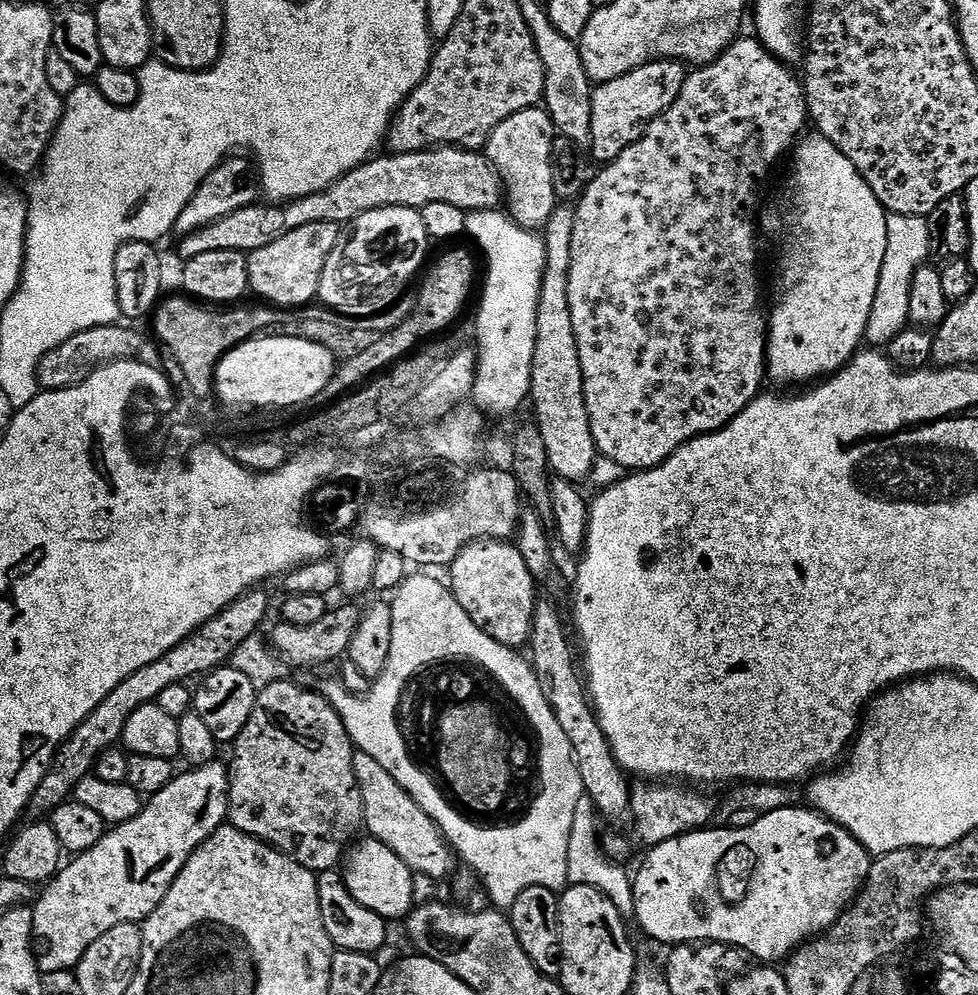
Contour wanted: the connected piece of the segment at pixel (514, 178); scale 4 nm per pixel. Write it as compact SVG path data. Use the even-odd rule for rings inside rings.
M537 106L518 114L510 114L490 134L482 152L504 185L506 211L513 222L523 228L542 230L550 222L550 214L558 207L552 173L552 144L557 138L556 127L547 111Z

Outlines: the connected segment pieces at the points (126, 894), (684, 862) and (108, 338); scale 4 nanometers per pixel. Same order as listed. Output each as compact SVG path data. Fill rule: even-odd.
M220 762L210 764L201 764L193 767L192 772L184 772L173 775L170 786L166 786L166 790L162 790L158 794L154 794L141 807L140 813L134 818L130 818L130 822L118 824L109 827L104 833L104 837L98 842L98 846L94 846L90 850L79 853L75 858L63 865L60 871L43 885L44 892L35 897L34 907L32 908L32 946L36 954L36 964L40 967L41 973L48 972L64 972L75 969L76 963L82 958L82 954L86 954L86 950L94 942L98 942L98 938L102 938L102 934L106 934L106 930L114 930L114 926L119 924L135 924L148 919L149 914L154 910L158 910L158 906L166 898L166 894L170 890L170 886L174 882L174 878L178 878L178 874L182 870L182 866L186 866L186 862L194 854L194 850L198 850L198 846L202 846L202 842L206 842L206 838L210 838L210 834L214 834L214 830L225 827L228 819L228 768L220 765Z
M811 807L804 808L776 808L773 812L757 815L753 824L745 828L716 828L708 826L703 830L688 832L685 836L675 836L666 842L649 847L648 857L640 864L640 869L634 872L632 880L635 923L640 923L640 928L652 940L660 944L675 946L687 944L689 946L701 946L709 940L712 944L729 944L732 948L741 948L752 956L757 956L760 962L780 962L792 955L801 944L817 937L822 932L827 932L832 923L836 921L849 904L860 895L860 889L864 887L868 872L872 868L873 857L865 848L855 840L842 826L838 826L827 816L820 815Z
M117 322L106 326L94 326L90 330L82 330L74 334L74 338L66 338L62 346L46 353L38 366L36 378L40 381L41 389L53 392L63 388L73 388L75 384L81 384L86 378L90 378L90 374L98 371L103 364L139 357L140 336L132 328L135 327Z

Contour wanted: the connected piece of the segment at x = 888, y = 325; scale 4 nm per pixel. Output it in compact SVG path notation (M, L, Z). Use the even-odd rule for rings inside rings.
M889 215L886 226L886 258L882 258L878 294L874 294L874 306L870 310L866 333L869 345L886 346L909 327L910 282L914 282L914 274L929 259L931 250L927 216Z

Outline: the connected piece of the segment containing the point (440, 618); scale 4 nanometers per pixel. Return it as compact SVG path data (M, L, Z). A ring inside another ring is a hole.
M420 574L424 576L409 575L408 579L395 589L391 597L392 617L394 618L394 639L390 642L390 658L386 661L386 670L371 681L371 688L364 695L350 693L343 687L339 679L328 680L322 687L322 695L334 706L338 718L348 731L348 737L359 751L370 754L374 762L386 766L388 773L402 786L431 820L440 827L449 845L454 849L455 855L460 856L473 868L471 871L484 883L488 896L493 900L495 907L500 910L511 909L513 902L530 886L542 886L553 890L560 890L568 884L567 858L570 850L570 836L574 825L574 812L577 809L578 800L586 793L582 786L582 778L578 775L578 766L572 757L570 738L566 738L562 726L558 726L558 718L542 690L538 686L536 672L532 669L527 659L520 657L521 653L515 648L507 648L502 642L490 638L479 626L458 606L451 587L440 580L435 580L435 575ZM441 662L471 662L475 667L484 669L513 700L516 701L524 719L528 721L531 731L534 733L535 743L538 745L538 764L540 760L540 793L536 800L531 801L530 807L521 815L520 819L503 826L481 826L472 824L458 810L448 805L448 800L440 792L438 786L428 776L428 773L420 767L414 759L409 741L404 740L405 733L402 731L401 721L398 713L401 709L400 699L404 691L411 685L414 677L425 671L426 666L436 666Z

